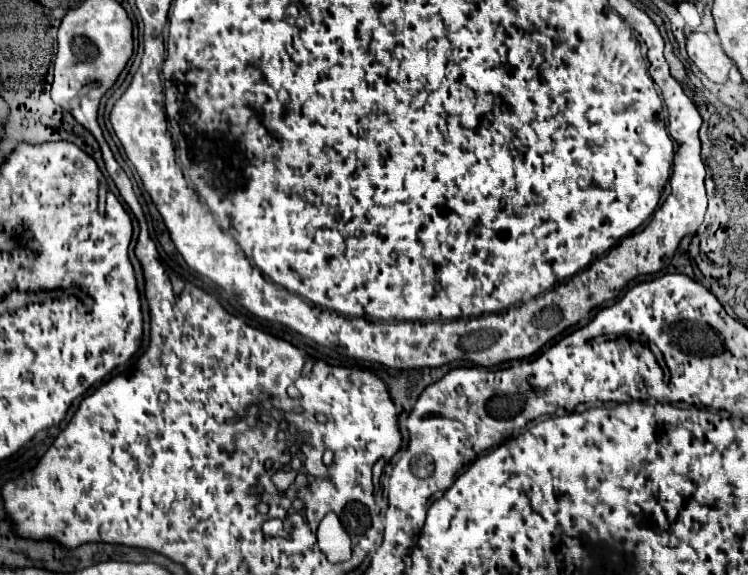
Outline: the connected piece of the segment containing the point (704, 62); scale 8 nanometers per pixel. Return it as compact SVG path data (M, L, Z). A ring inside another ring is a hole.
M694 32L688 36L686 44L690 60L698 66L698 70L716 84L728 80L728 72L732 68L732 60L724 54L724 50L714 44L706 34Z

